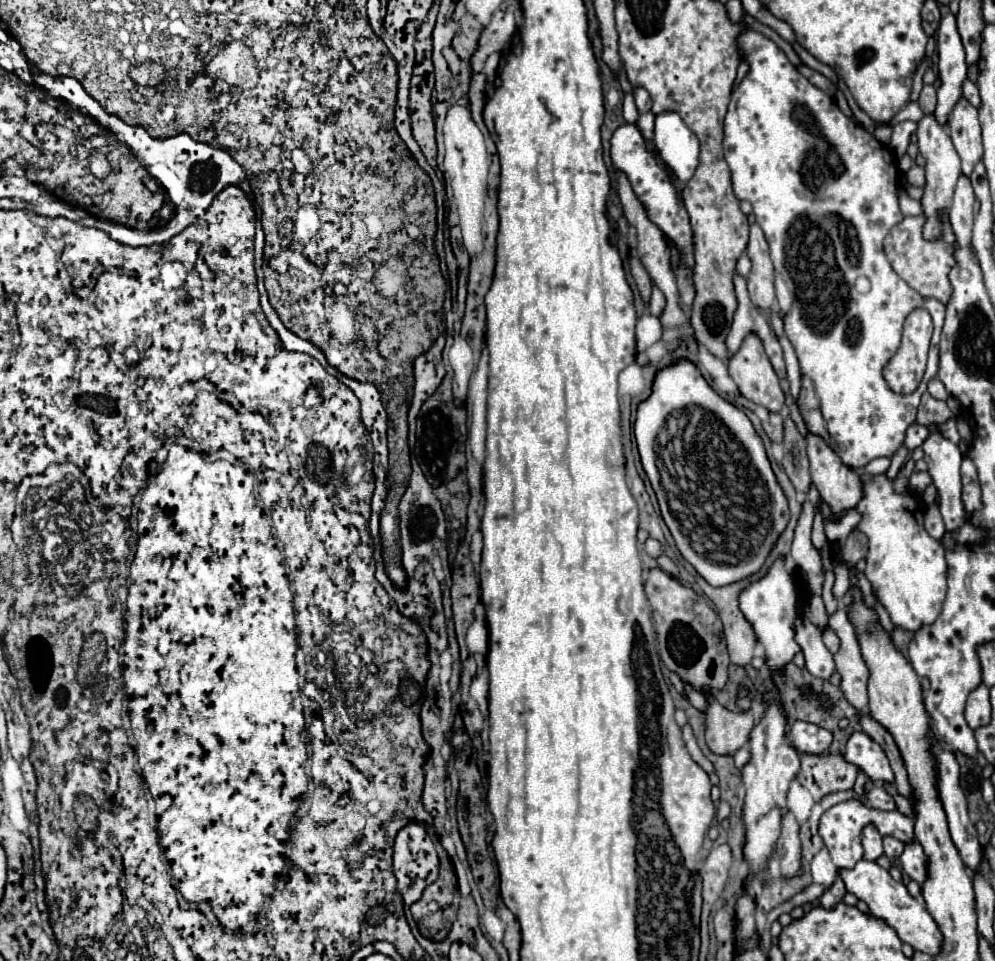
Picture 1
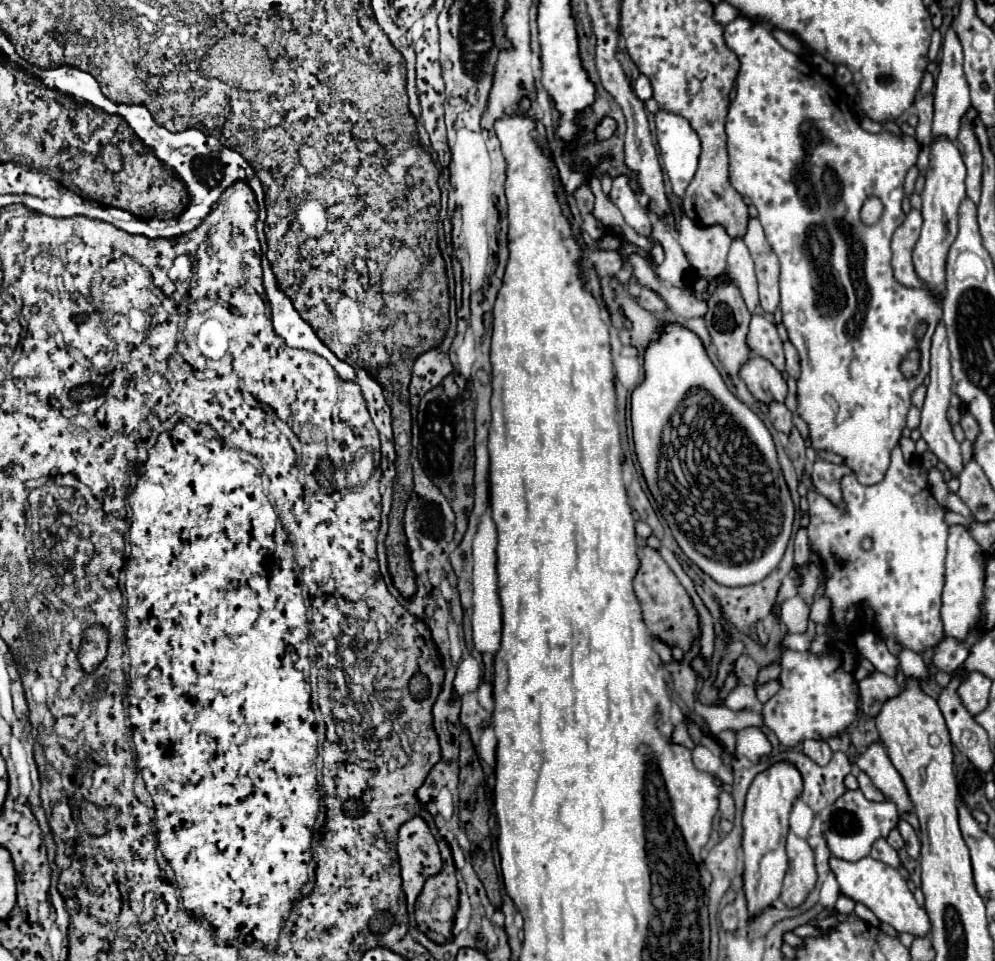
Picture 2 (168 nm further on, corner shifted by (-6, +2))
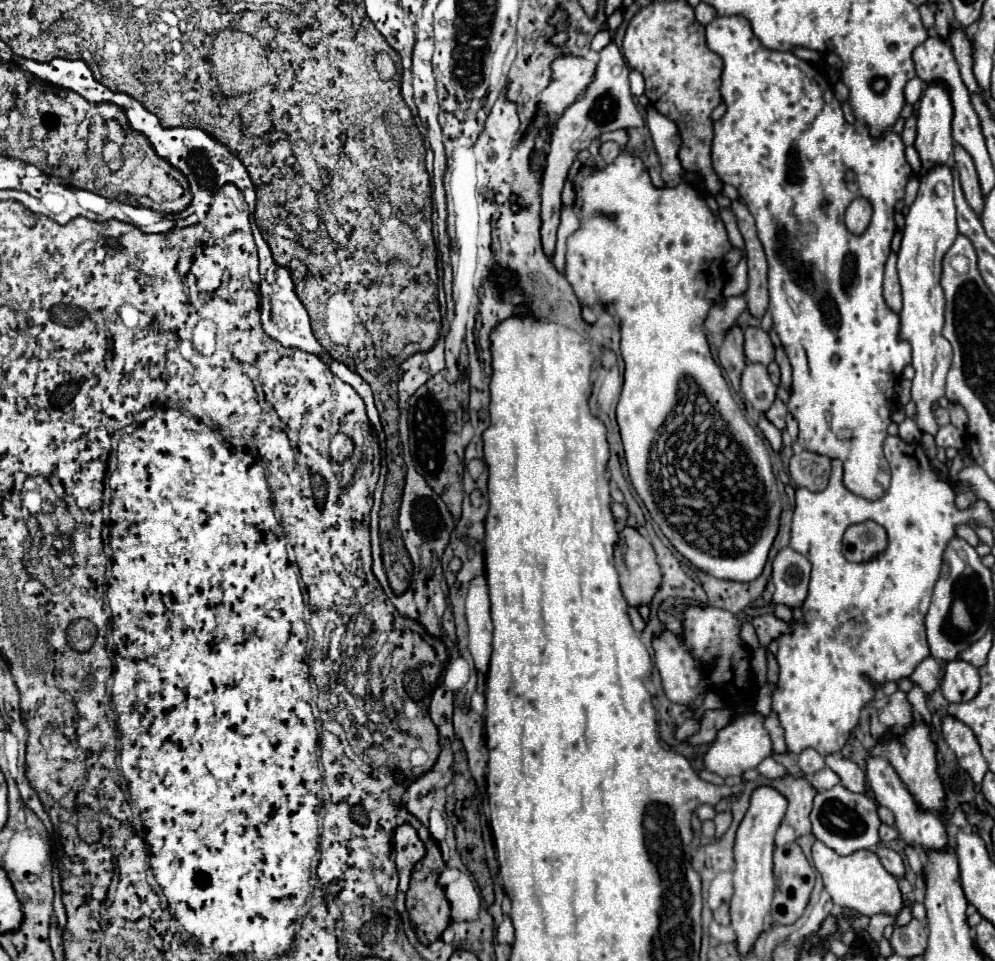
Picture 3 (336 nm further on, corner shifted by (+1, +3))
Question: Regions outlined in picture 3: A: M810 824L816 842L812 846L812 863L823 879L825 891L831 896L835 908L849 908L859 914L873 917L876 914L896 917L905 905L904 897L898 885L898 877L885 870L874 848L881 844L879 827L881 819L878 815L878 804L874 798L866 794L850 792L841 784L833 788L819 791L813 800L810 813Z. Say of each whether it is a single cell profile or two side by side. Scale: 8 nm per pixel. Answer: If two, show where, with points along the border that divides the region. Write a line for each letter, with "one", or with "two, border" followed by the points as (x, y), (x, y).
A: two, border (816, 840), (819, 839), (841, 855), (846, 855), (857, 849), (873, 849)

